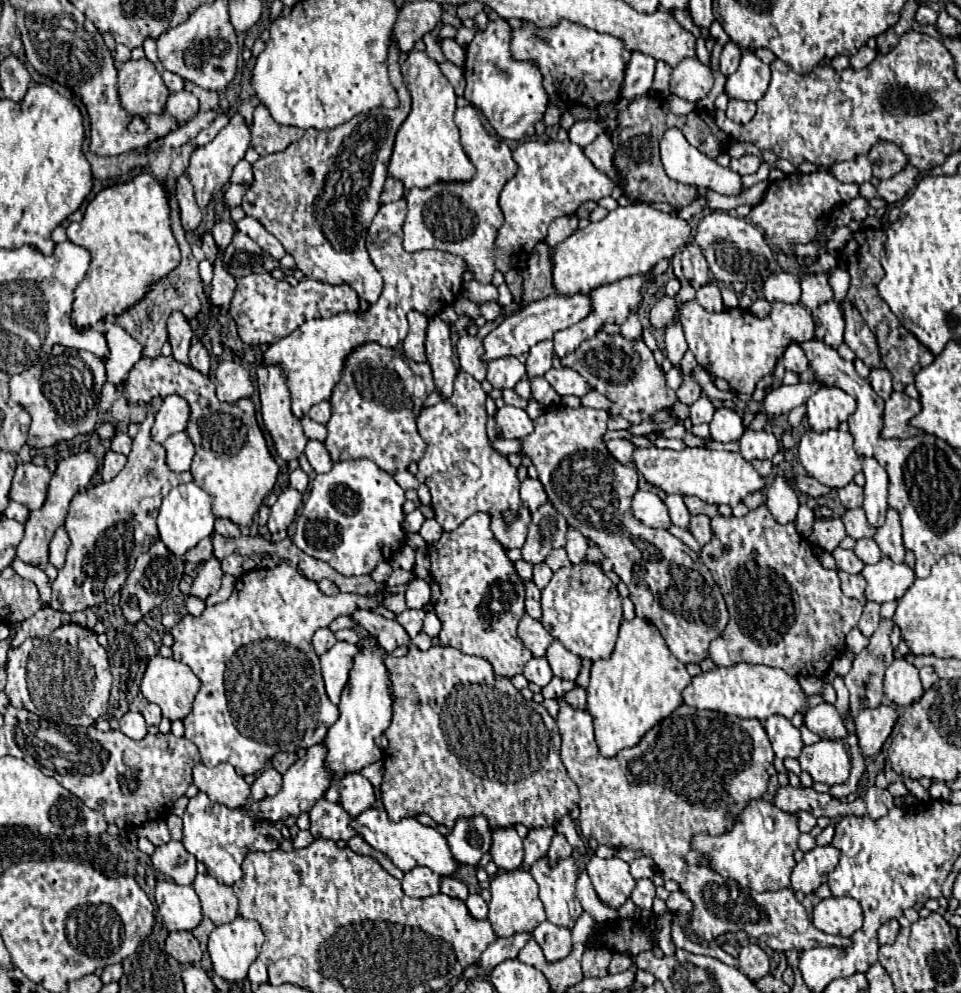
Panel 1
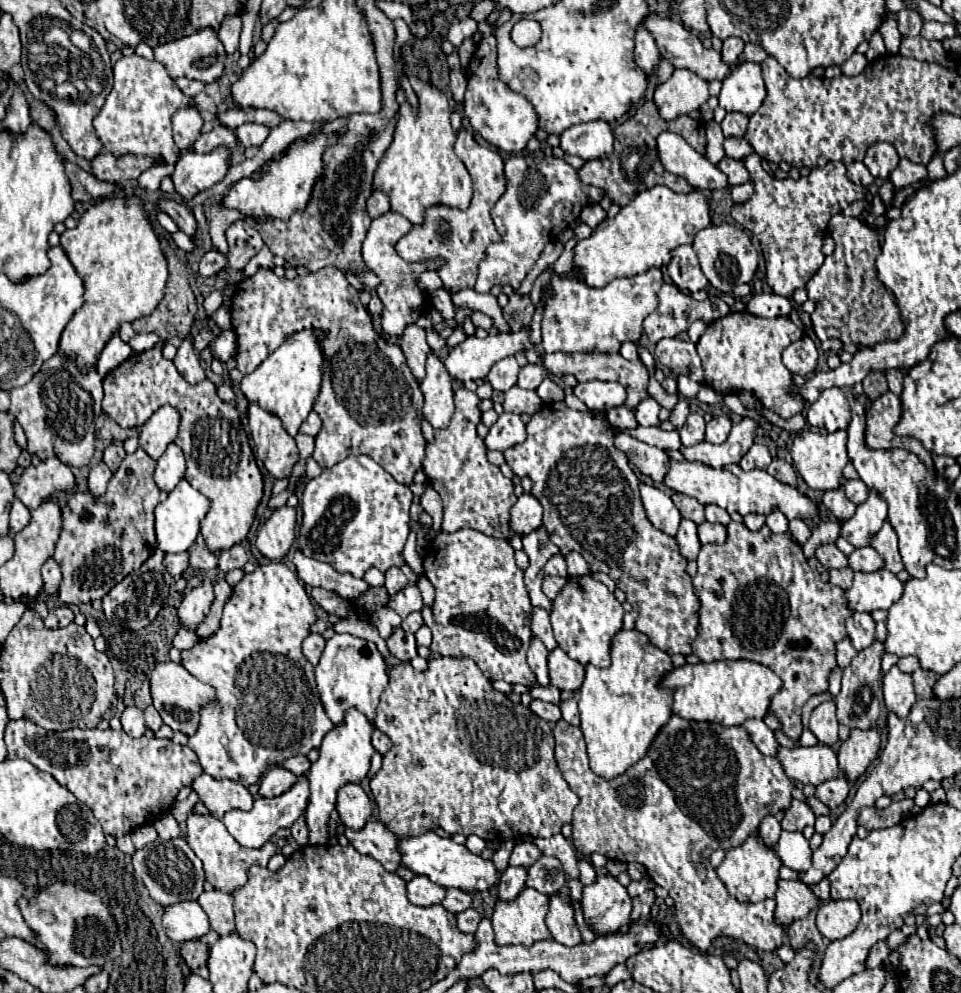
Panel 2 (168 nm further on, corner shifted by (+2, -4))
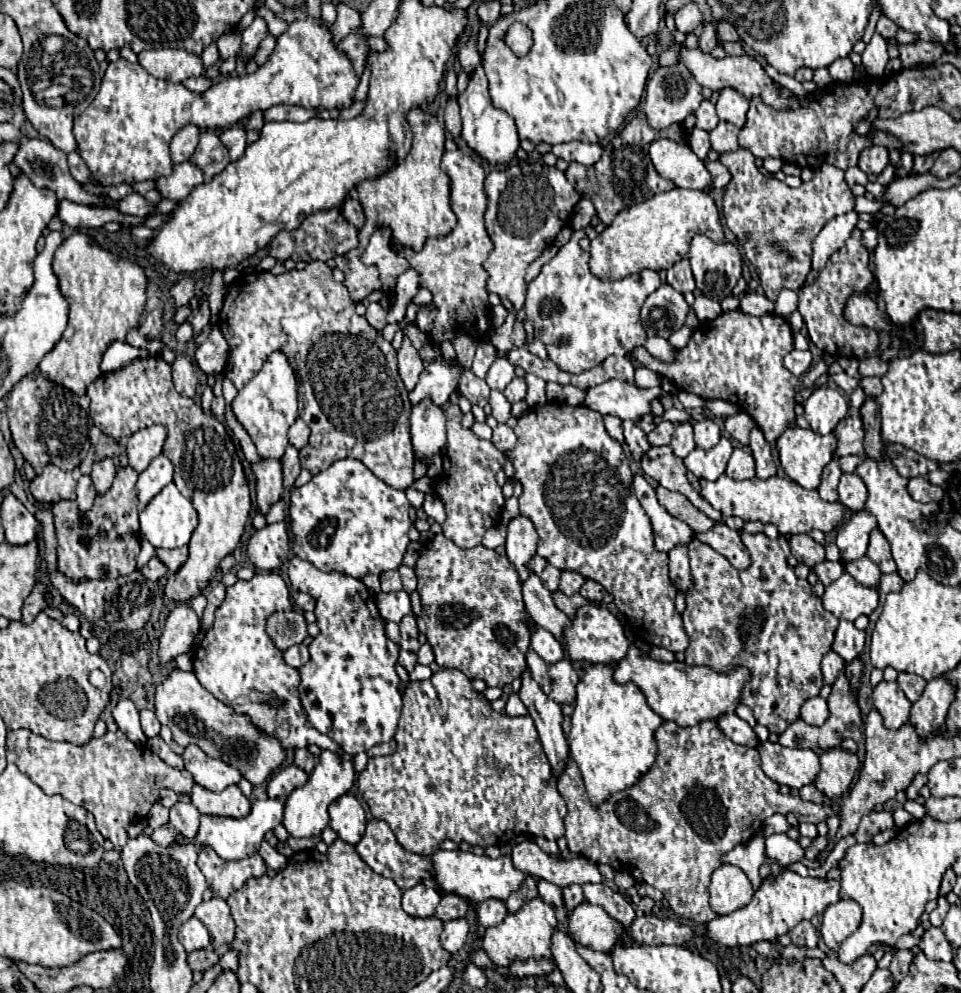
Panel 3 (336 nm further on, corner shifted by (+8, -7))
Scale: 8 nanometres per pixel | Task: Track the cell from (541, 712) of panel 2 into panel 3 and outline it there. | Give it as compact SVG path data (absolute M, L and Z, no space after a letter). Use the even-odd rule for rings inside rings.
M511 693L509 699L507 699L507 705L505 705L505 713L509 716L522 716L528 714L527 707L521 703L519 697L515 697L517 693Z

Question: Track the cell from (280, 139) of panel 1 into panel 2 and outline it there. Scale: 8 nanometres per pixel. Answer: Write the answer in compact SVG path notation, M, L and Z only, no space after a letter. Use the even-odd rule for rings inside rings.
M243 124L241 128L235 130L239 144L245 146L245 148L249 148L249 146L259 148L267 140L269 132L271 132L271 128L265 126L265 124Z

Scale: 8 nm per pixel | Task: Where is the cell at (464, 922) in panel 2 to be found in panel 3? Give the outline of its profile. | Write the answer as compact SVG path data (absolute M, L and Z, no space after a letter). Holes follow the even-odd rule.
M455 919L455 921L447 921L443 923L443 933L441 933L441 947L445 951L449 951L451 955L455 955L467 939L469 933L469 925L465 919Z

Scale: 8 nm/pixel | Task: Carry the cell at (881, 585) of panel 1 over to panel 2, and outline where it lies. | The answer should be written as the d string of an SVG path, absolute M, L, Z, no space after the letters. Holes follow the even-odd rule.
M887 568L877 572L855 572L853 588L845 592L847 604L855 612L873 612L877 608L887 610L901 598L901 594L903 582Z

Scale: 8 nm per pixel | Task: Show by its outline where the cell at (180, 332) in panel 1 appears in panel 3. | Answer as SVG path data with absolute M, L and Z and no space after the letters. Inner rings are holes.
M179 355L171 367L173 367L173 383L175 383L177 393L181 393L185 397L193 397L195 387L199 383L193 363L185 355Z

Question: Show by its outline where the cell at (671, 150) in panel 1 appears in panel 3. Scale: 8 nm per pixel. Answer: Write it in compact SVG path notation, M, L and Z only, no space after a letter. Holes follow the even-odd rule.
M655 139L649 147L649 157L657 173L671 179L681 189L707 189L711 183L711 175L703 161L683 143Z

